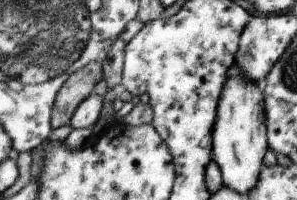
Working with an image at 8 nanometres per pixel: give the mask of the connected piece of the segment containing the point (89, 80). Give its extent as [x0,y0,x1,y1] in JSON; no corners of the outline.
[52,63,104,129]

